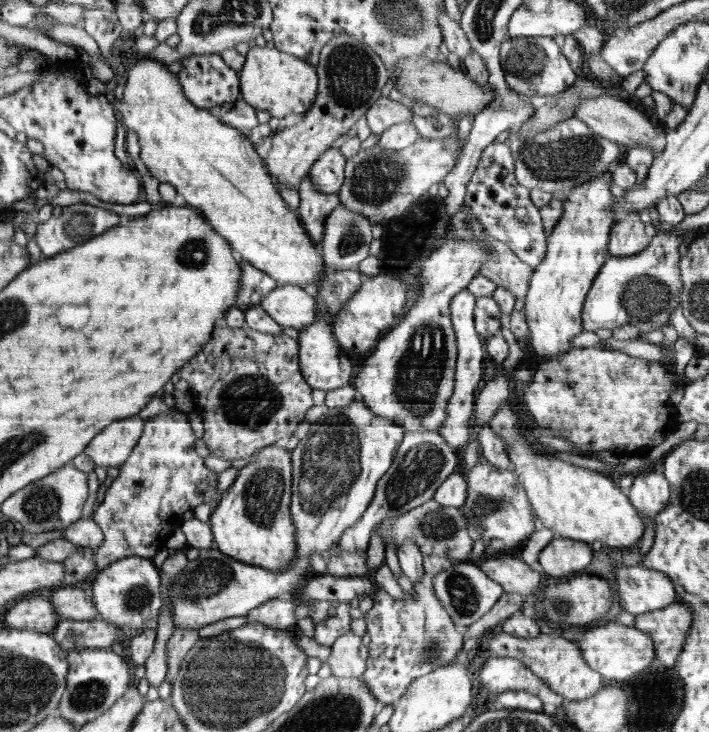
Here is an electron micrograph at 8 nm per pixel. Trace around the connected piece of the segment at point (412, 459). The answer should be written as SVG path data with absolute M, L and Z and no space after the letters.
M407 431L403 436L395 461L386 475L380 480L380 488L376 488L376 500L372 500L372 508L367 508L361 519L354 526L344 532L344 540L340 541L333 551L364 551L368 548L372 532L385 520L394 519L407 514L412 508L420 506L434 499L434 494L442 482L453 474L460 457L446 444L439 431Z

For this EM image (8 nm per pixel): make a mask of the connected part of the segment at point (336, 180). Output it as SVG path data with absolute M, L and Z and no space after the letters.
M328 148L309 171L310 182L322 194L336 194L345 179L346 158L340 148Z

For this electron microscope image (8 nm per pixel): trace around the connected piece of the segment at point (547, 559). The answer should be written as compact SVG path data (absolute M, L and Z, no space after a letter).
M552 539L538 555L544 572L554 579L566 579L592 562L592 544L570 539Z

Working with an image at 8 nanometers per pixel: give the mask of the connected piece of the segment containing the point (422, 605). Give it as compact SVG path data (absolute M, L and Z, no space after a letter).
M423 555L424 575L420 581L414 584L414 594L404 594L402 600L394 600L386 592L378 590L372 595L374 606L364 614L366 630L361 638L361 643L369 649L369 655L366 659L366 671L361 676L364 684L372 690L376 696L381 708L384 705L395 705L400 697L407 692L407 688L414 683L420 676L427 675L428 672L434 672L438 668L452 664L459 658L464 638L460 632L456 632L454 621L447 609L435 594L435 576L438 572L444 572L444 568L452 568L454 560L446 557Z

